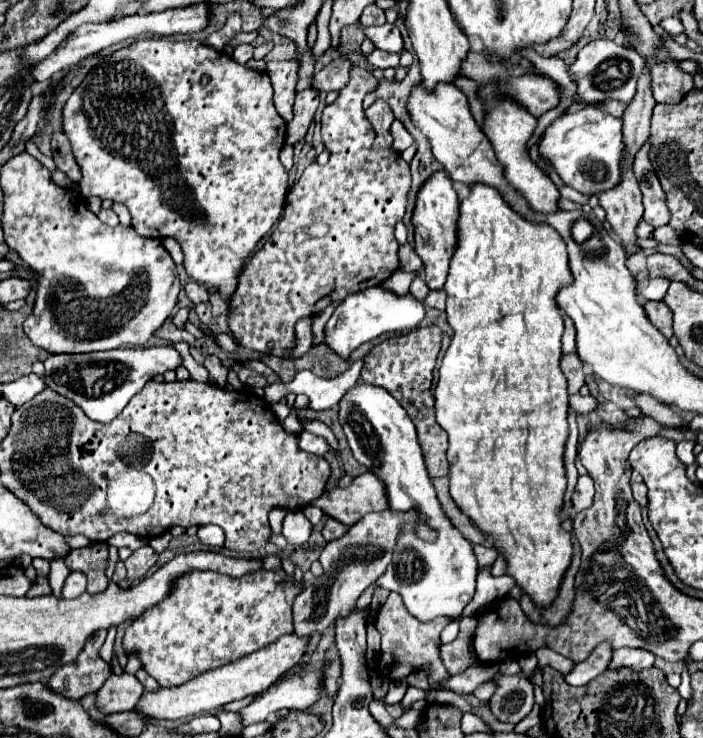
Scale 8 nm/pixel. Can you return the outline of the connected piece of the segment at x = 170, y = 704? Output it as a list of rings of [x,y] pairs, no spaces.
[[[295,633],[283,635],[277,641],[265,645],[265,649],[253,651],[251,655],[237,659],[237,663],[229,663],[221,669],[205,671],[205,673],[189,679],[185,685],[159,687],[157,691],[143,693],[141,701],[135,705],[135,711],[139,711],[143,719],[185,719],[185,717],[209,713],[231,701],[237,701],[237,699],[243,699],[249,695],[257,695],[261,691],[269,689],[291,667],[301,663],[307,643],[309,643],[309,635],[305,635],[305,637],[297,637]]]

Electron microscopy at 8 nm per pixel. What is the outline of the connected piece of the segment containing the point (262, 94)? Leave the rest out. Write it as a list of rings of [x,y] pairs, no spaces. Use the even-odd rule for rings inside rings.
[[[141,39],[137,43],[131,43],[105,59],[101,59],[83,79],[83,83],[73,91],[73,95],[67,99],[63,107],[63,133],[67,135],[75,161],[81,167],[81,181],[79,191],[83,197],[99,197],[99,199],[111,199],[117,203],[123,203],[131,213],[131,227],[141,237],[151,239],[163,239],[173,237],[181,245],[185,253],[185,271],[191,279],[203,285],[215,285],[221,293],[221,297],[227,301],[231,293],[237,287],[237,277],[243,269],[245,257],[255,249],[255,245],[261,241],[261,237],[273,227],[273,223],[279,219],[285,195],[289,191],[287,183],[287,171],[283,169],[279,161],[279,151],[285,145],[285,129],[287,123],[281,119],[273,105],[273,87],[265,71],[255,71],[245,65],[237,65],[233,57],[225,55],[223,51],[217,51],[213,47],[207,47],[193,39],[173,41],[173,39]],[[203,75],[209,77],[207,85],[201,85]]]

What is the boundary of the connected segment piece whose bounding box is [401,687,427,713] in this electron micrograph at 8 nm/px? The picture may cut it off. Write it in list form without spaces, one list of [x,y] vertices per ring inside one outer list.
[[[409,687],[409,689],[407,689],[407,693],[405,693],[405,697],[401,699],[401,709],[403,709],[403,713],[405,713],[405,711],[409,711],[409,707],[411,707],[415,701],[423,699],[423,697],[427,697],[427,691],[417,689],[417,687]]]

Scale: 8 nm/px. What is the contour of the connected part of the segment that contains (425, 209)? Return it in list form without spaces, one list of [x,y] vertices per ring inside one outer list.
[[[433,173],[421,187],[417,195],[417,207],[413,213],[415,225],[415,251],[425,267],[425,283],[429,289],[443,289],[449,273],[449,257],[457,247],[457,217],[459,217],[459,197],[453,189],[453,181],[447,173]]]

